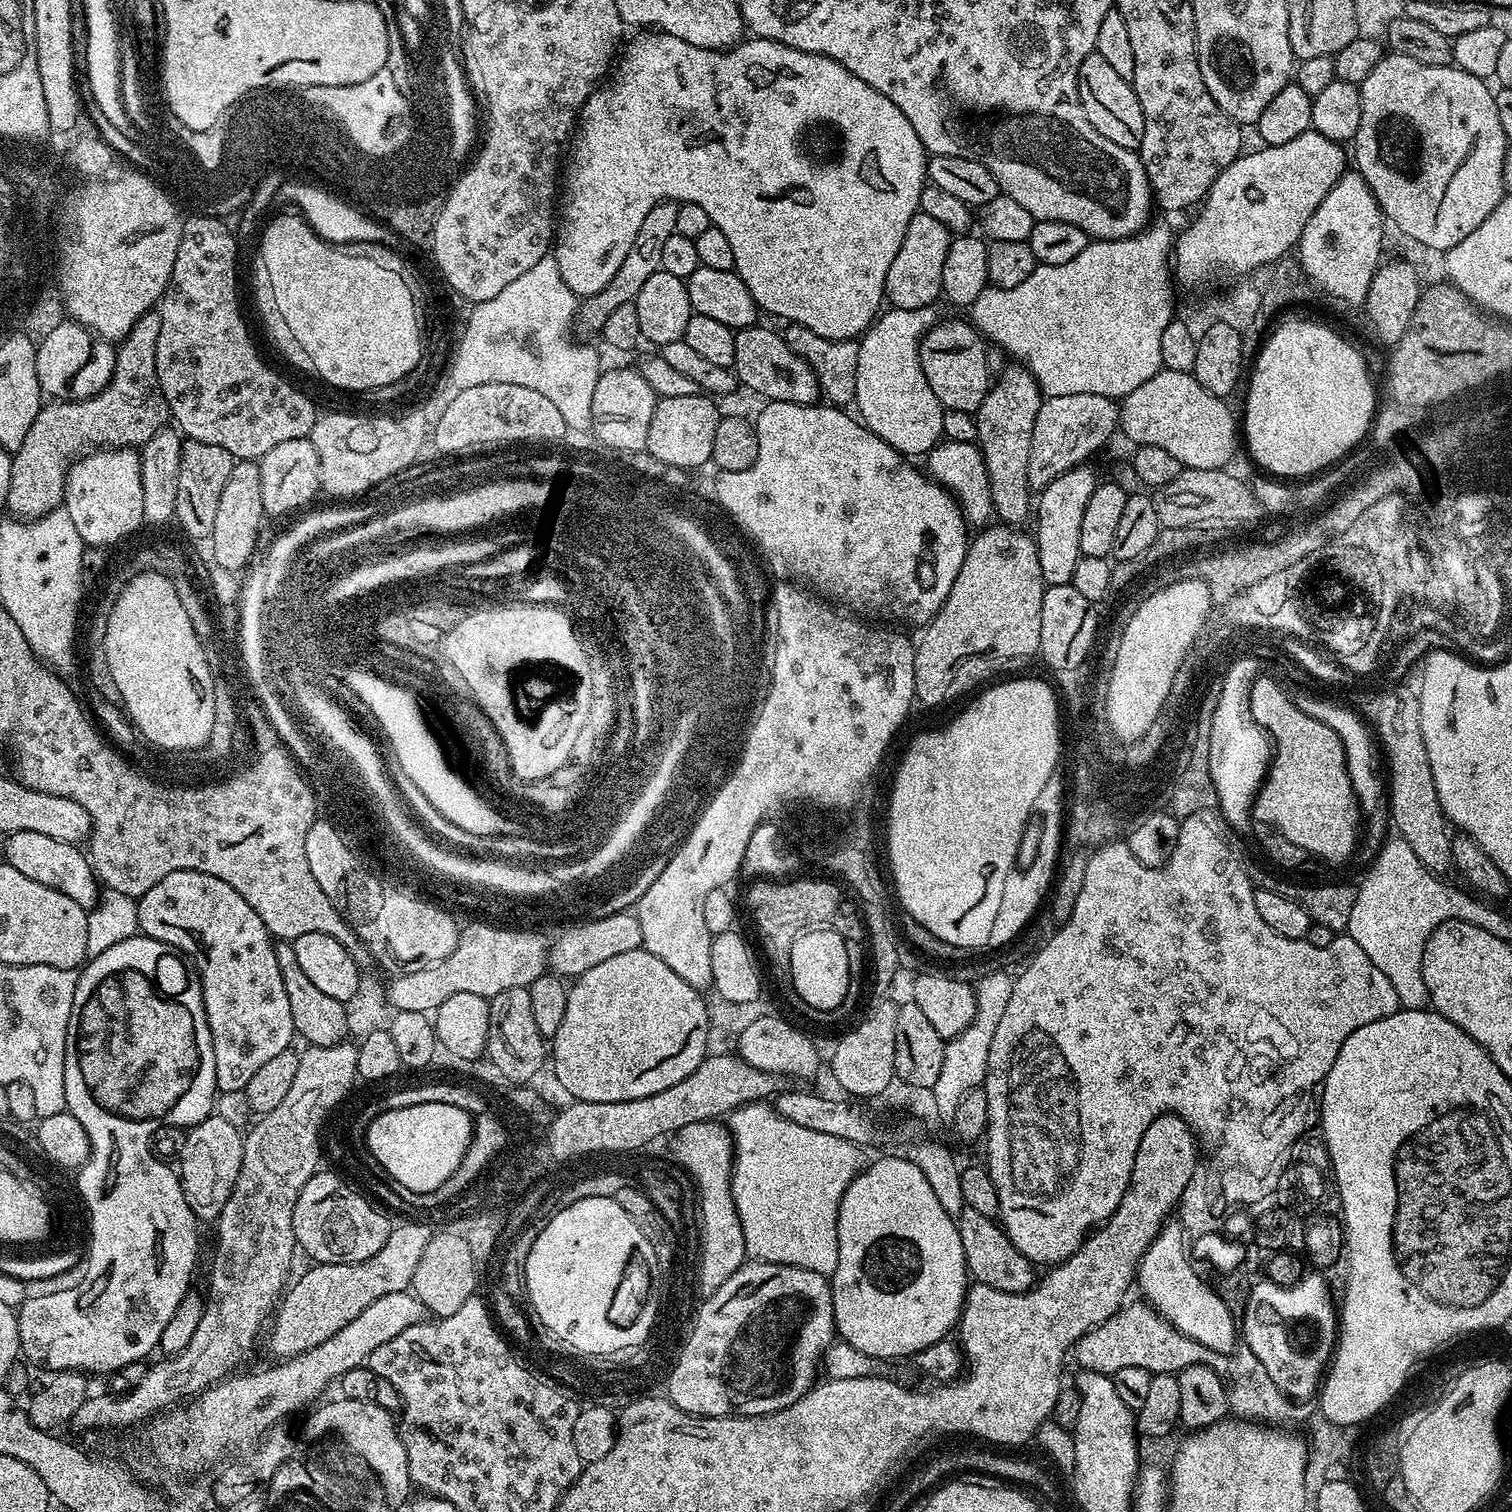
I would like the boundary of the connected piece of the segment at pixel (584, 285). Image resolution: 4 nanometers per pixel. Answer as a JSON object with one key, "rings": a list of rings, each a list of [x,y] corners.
{"rings":[[[648,30],[643,34],[645,36],[629,42],[624,57],[623,52],[619,57],[620,65],[618,60],[611,75],[580,108],[578,127],[570,148],[572,161],[569,164],[567,161],[568,177],[562,180],[564,205],[561,208],[559,205],[558,227],[554,232],[554,255],[562,282],[570,286],[577,298],[598,294],[598,290],[602,290],[610,278],[618,274],[618,266],[626,262],[626,254],[630,254],[630,246],[634,246],[638,238],[638,226],[642,226],[642,218],[650,214],[655,204],[693,204],[702,206],[712,227],[726,234],[730,247],[734,249],[734,271],[742,278],[742,282],[746,282],[746,290],[750,290],[761,313],[769,312],[788,324],[806,326],[806,330],[814,330],[814,334],[822,334],[822,338],[856,340],[863,336],[885,303],[886,270],[890,270],[890,262],[894,262],[894,254],[898,254],[898,246],[902,246],[902,238],[906,238],[910,218],[920,211],[919,199],[928,180],[930,154],[914,132],[914,126],[910,126],[906,114],[902,114],[902,110],[898,110],[898,106],[894,106],[886,94],[874,90],[874,86],[829,56],[810,54],[759,38],[745,39],[725,50],[690,46],[690,42],[682,42],[682,38],[674,38],[659,30]]]}

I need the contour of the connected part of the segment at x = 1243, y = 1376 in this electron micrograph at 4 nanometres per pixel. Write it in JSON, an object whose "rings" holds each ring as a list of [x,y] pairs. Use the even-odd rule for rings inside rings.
{"rings":[[[1133,1302],[1125,1303],[1124,1307],[1120,1309],[1119,1312],[1115,1312],[1113,1316],[1110,1318],[1106,1318],[1106,1322],[1102,1322],[1100,1325],[1097,1326],[1094,1330],[1090,1330],[1086,1333],[1083,1337],[1081,1337],[1080,1340],[1076,1341],[1074,1345],[1074,1356],[1076,1352],[1076,1360],[1078,1363],[1080,1363],[1079,1367],[1083,1369],[1085,1372],[1097,1372],[1098,1374],[1102,1374],[1103,1376],[1110,1376],[1112,1377],[1114,1373],[1116,1373],[1118,1370],[1124,1369],[1125,1366],[1138,1366],[1142,1370],[1146,1370],[1147,1372],[1151,1372],[1153,1374],[1157,1372],[1170,1372],[1170,1373],[1177,1373],[1181,1372],[1182,1370],[1186,1370],[1186,1366],[1198,1366],[1201,1364],[1202,1366],[1210,1366],[1210,1370],[1214,1370],[1219,1374],[1219,1376],[1223,1377],[1225,1380],[1228,1380],[1230,1385],[1230,1395],[1229,1395],[1229,1407],[1231,1408],[1231,1411],[1241,1419],[1250,1419],[1254,1422],[1265,1422],[1274,1426],[1296,1426],[1292,1424],[1296,1424],[1300,1422],[1300,1424],[1307,1423],[1309,1417],[1313,1415],[1318,1410],[1317,1403],[1308,1396],[1302,1396],[1299,1399],[1299,1402],[1297,1402],[1295,1399],[1288,1399],[1287,1395],[1283,1393],[1280,1388],[1278,1388],[1278,1385],[1274,1383],[1273,1379],[1271,1379],[1270,1376],[1268,1376],[1268,1371],[1258,1360],[1256,1357],[1256,1354],[1252,1352],[1249,1348],[1242,1346],[1239,1347],[1240,1350],[1234,1354],[1229,1354],[1228,1352],[1218,1352],[1214,1350],[1210,1350],[1206,1346],[1202,1345],[1200,1342],[1194,1342],[1194,1338],[1190,1338],[1186,1334],[1182,1334],[1175,1326],[1172,1325],[1172,1323],[1169,1322],[1169,1320],[1166,1319],[1165,1316],[1160,1315],[1159,1312],[1156,1311],[1155,1308],[1152,1307],[1151,1304],[1147,1302],[1139,1302],[1140,1304],[1132,1304]]]}

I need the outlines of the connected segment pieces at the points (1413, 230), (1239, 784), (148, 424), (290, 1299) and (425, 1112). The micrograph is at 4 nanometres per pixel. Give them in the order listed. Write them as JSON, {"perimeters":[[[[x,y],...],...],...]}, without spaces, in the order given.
{"perimeters":[[[[1386,54],[1366,74],[1366,78],[1359,84],[1362,94],[1362,122],[1358,126],[1358,134],[1354,141],[1356,147],[1355,171],[1359,172],[1360,177],[1370,186],[1374,198],[1380,203],[1380,210],[1384,213],[1384,219],[1389,225],[1392,224],[1404,236],[1409,236],[1416,244],[1421,244],[1424,248],[1429,248],[1432,252],[1443,254],[1458,246],[1462,238],[1474,234],[1482,222],[1498,206],[1498,202],[1503,200],[1506,193],[1504,191],[1504,156],[1510,150],[1510,142],[1502,130],[1502,122],[1498,122],[1498,106],[1493,89],[1479,80],[1474,74],[1466,74],[1466,70],[1455,66],[1426,66],[1422,62],[1414,62],[1414,58],[1406,58],[1399,54]]],[[[1245,654],[1232,661],[1221,680],[1221,692],[1217,698],[1210,726],[1210,778],[1214,782],[1216,804],[1224,820],[1236,832],[1247,833],[1254,817],[1252,805],[1256,793],[1268,774],[1268,766],[1274,751],[1265,728],[1258,726],[1250,710],[1250,690],[1262,668],[1252,654]]],[[[153,310],[142,314],[142,318],[138,318],[138,322],[134,322],[134,326],[130,330],[130,334],[119,341],[116,348],[116,365],[114,366],[114,374],[110,378],[110,382],[97,394],[85,400],[66,400],[63,402],[48,402],[43,405],[38,414],[38,418],[34,418],[34,426],[30,426],[30,434],[26,434],[22,446],[18,446],[18,450],[12,453],[12,469],[10,470],[10,494],[8,495],[7,511],[18,520],[36,520],[39,516],[50,514],[55,508],[61,507],[64,503],[64,483],[68,477],[68,469],[73,460],[93,451],[103,450],[105,448],[135,448],[141,449],[146,442],[150,442],[158,432],[169,423],[168,403],[162,394],[162,386],[158,382],[158,366],[156,365],[156,355],[158,354],[158,329],[162,326],[159,311]]],[[[396,1224],[392,1233],[386,1238],[386,1246],[374,1254],[374,1258],[366,1258],[366,1262],[354,1262],[353,1264],[318,1264],[313,1263],[300,1277],[293,1279],[287,1285],[286,1291],[281,1295],[271,1317],[272,1333],[268,1336],[268,1348],[276,1355],[276,1358],[297,1356],[338,1334],[346,1322],[354,1322],[370,1302],[378,1302],[382,1294],[394,1294],[395,1292],[407,1292],[411,1289],[414,1270],[418,1266],[418,1258],[422,1258],[422,1250],[426,1248],[426,1242],[433,1236],[433,1229],[428,1229],[424,1224]]],[[[426,1102],[398,1110],[386,1110],[369,1122],[366,1148],[374,1154],[376,1161],[393,1176],[394,1180],[406,1186],[407,1190],[415,1192],[438,1190],[438,1186],[442,1186],[442,1182],[446,1182],[446,1178],[450,1178],[450,1174],[458,1170],[470,1146],[473,1119],[473,1113],[462,1110],[458,1106],[446,1106],[446,1102]]]]}

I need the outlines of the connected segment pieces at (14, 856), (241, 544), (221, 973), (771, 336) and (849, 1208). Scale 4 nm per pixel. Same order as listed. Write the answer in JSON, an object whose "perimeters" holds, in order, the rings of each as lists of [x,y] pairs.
{"perimeters":[[[[34,830],[7,833],[4,844],[3,863],[14,866],[26,878],[34,882],[42,882],[42,886],[50,886],[50,890],[58,890],[58,894],[66,894],[66,898],[78,902],[85,910],[91,910],[98,903],[98,881],[92,870],[91,859],[80,853],[81,849],[74,844],[57,842],[46,834],[34,834]]],[[[255,460],[239,461],[226,486],[222,486],[222,498],[218,498],[218,515],[214,518],[214,530],[210,537],[214,564],[235,574],[240,572],[239,568],[247,569],[254,560],[252,555],[256,552],[256,539],[260,536],[263,520],[266,520],[266,513],[262,506],[259,463]]],[[[194,870],[166,874],[136,905],[139,931],[190,958],[200,974],[206,1022],[214,1042],[217,1093],[243,1092],[258,1066],[293,1043],[296,1027],[278,970],[276,944],[262,918],[234,886]]],[[[753,326],[742,328],[734,338],[734,362],[732,368],[736,379],[752,392],[764,396],[765,401],[794,402],[795,404],[814,404],[821,399],[820,383],[814,370],[790,346],[786,346],[779,331]]],[[[903,1155],[884,1156],[872,1165],[857,1172],[856,1177],[846,1186],[846,1194],[842,1194],[842,1202],[838,1206],[838,1266],[832,1271],[832,1301],[834,1302],[834,1318],[839,1339],[845,1340],[854,1350],[862,1350],[862,1354],[875,1356],[881,1362],[892,1360],[895,1356],[915,1357],[916,1353],[926,1350],[926,1346],[934,1346],[934,1342],[945,1339],[948,1332],[960,1323],[960,1312],[964,1308],[964,1295],[970,1287],[966,1255],[963,1254],[962,1241],[959,1238],[959,1226],[954,1217],[942,1210],[942,1202],[934,1195],[930,1182],[926,1182],[926,1174],[914,1166]]]]}

